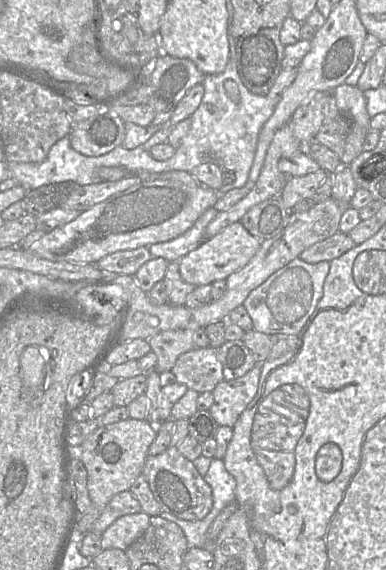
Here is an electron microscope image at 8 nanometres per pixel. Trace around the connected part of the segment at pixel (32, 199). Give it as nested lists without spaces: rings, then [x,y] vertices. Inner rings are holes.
[[[64,181],[29,189],[22,199],[23,208],[26,213],[37,217],[57,208],[77,187],[79,185],[73,181]]]

